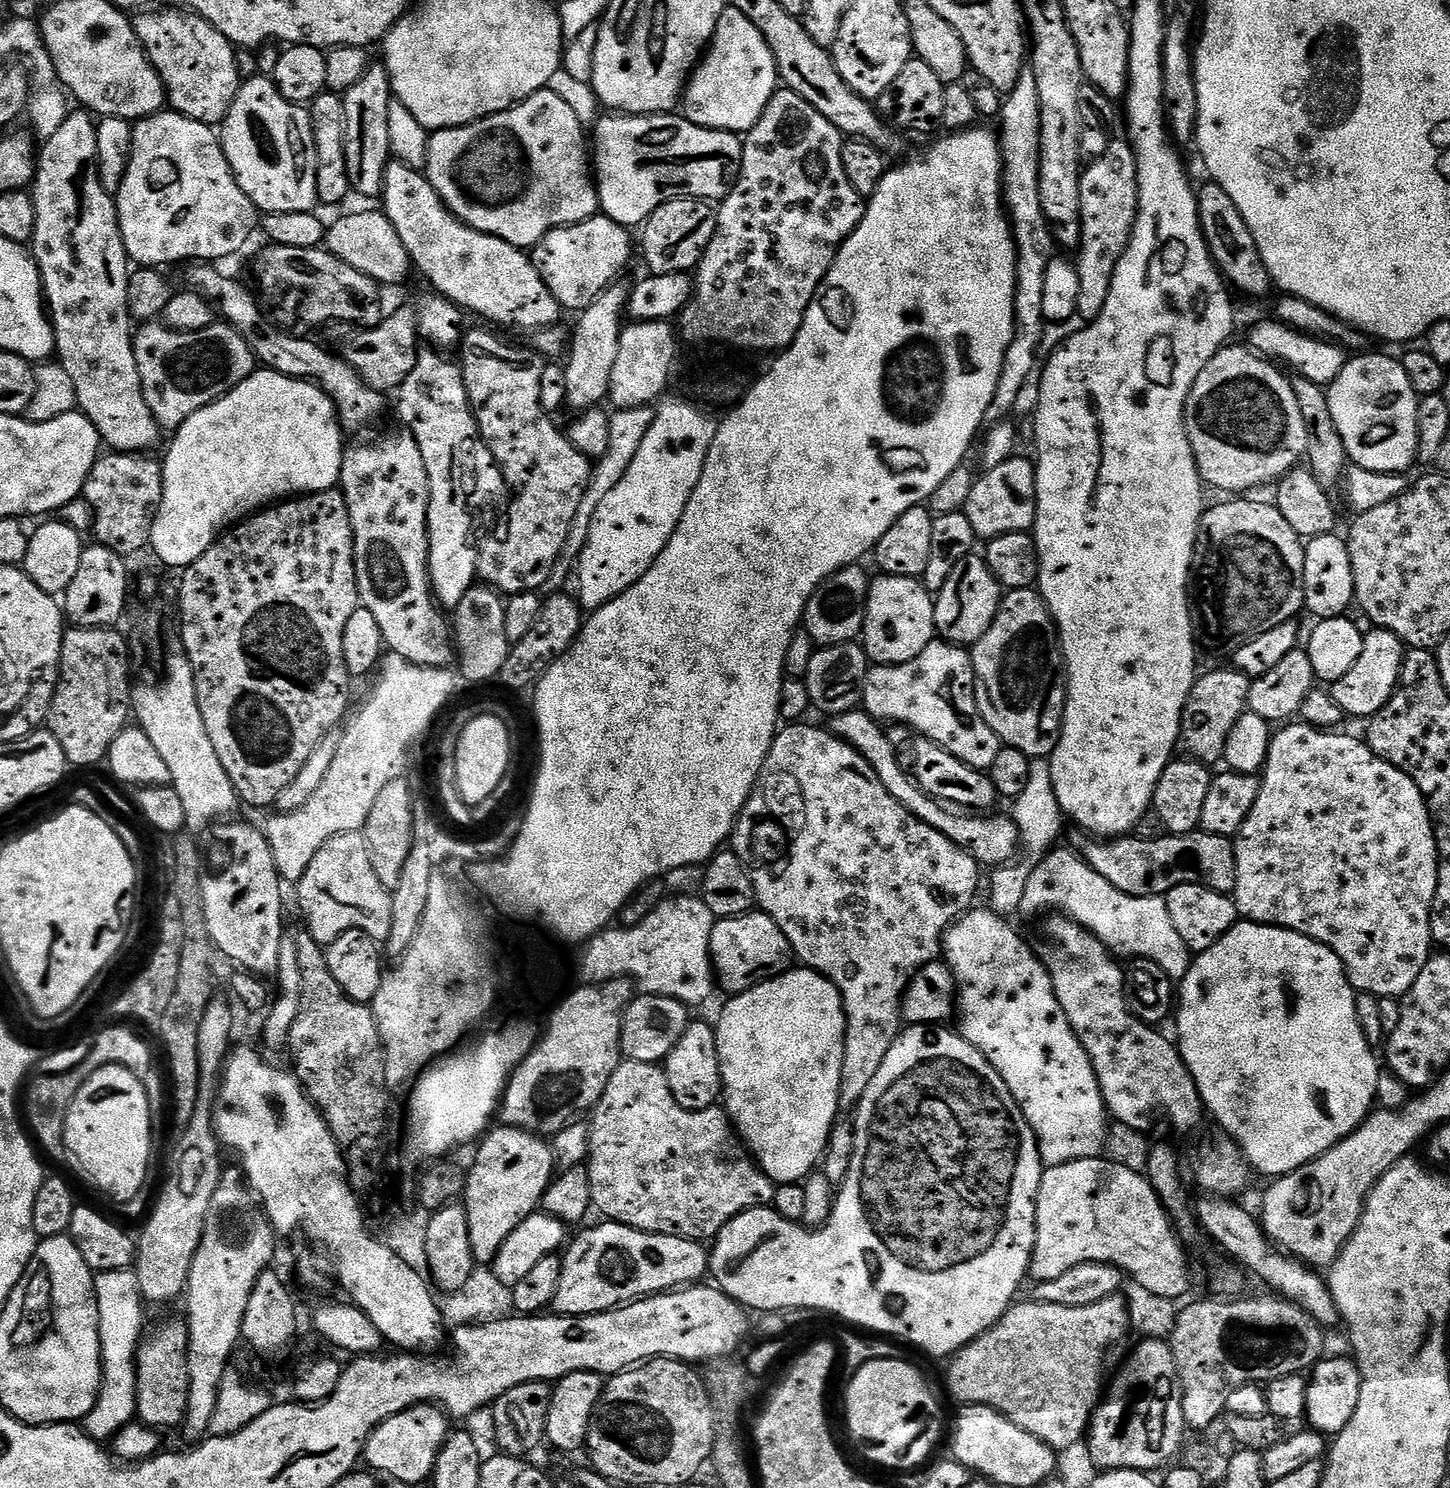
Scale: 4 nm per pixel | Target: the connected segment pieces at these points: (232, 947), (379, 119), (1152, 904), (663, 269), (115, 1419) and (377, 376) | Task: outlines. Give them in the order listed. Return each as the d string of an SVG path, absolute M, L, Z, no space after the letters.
M220 822L211 829L210 835L216 839L216 844L220 847L220 852L224 855L224 869L221 872L216 872L213 876L205 875L202 879L202 910L206 910L206 930L212 939L213 949L217 953L220 952L228 960L233 960L234 963L240 964L239 966L243 971L253 973L261 978L275 977L278 970L278 949L282 947L282 938L286 934L284 928L284 896L280 893L282 881L278 870L274 866L274 854L270 850L268 840L265 838L263 831L259 827L251 828L248 824L228 824L232 822Z
M376 62L364 73L364 77L350 86L348 91L343 93L344 105L346 106L346 166L350 186L355 195L379 197L384 190L384 175L392 156L390 146L390 125L386 122L390 110L388 104L394 99L392 94L392 83L388 77L388 69L383 63Z
M1060 846L1039 861L1026 882L1020 912L1036 914L1048 908L1071 917L1080 927L1094 933L1108 950L1120 958L1152 960L1172 981L1183 980L1194 959L1186 942L1170 922L1168 901L1164 896L1131 896L1122 894L1102 874L1085 863L1077 851Z
M681 198L668 200L654 214L650 214L642 225L638 248L644 251L644 260L648 263L647 271L654 276L662 274L691 273L700 265L700 259L710 246L710 238L716 233L717 209L707 200Z
M114 1270L96 1276L96 1301L100 1315L100 1357L104 1378L94 1410L85 1416L82 1427L94 1440L111 1441L122 1429L137 1419L136 1415L136 1350L142 1339L140 1304L142 1297L135 1271Z
M411 307L400 308L383 317L372 328L356 330L344 344L342 357L354 371L360 375L368 388L385 394L395 393L410 378L418 355L418 333L416 331L416 313Z

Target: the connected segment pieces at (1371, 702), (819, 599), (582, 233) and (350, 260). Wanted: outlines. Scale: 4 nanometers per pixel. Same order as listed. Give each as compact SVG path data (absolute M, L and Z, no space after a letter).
M1373 627L1364 632L1362 642L1362 654L1358 654L1358 662L1342 674L1342 678L1331 681L1330 691L1334 702L1344 711L1345 717L1364 716L1371 718L1390 702L1390 698L1395 694L1400 682L1400 671L1404 665L1404 653L1406 645L1398 639L1390 630L1382 630Z
M859 563L848 564L842 570L838 570L830 578L826 578L808 599L808 605L804 611L802 621L803 631L810 634L810 638L818 646L830 644L850 644L861 639L864 631L864 619L866 618L866 602L868 601L868 591L872 585L872 580L868 572Z
M597 214L580 224L568 224L564 228L550 230L536 247L531 249L532 265L542 274L542 282L554 294L561 309L579 314L589 308L608 287L617 283L624 267L632 260L634 240L628 237L629 229L614 222L609 216Z
M383 210L376 212L352 212L349 216L340 216L336 221L327 225L326 250L334 254L342 262L354 266L354 270L362 270L370 278L374 278L377 284L387 286L387 284L400 284L408 276L408 271L413 271L414 265L406 246L402 244L402 238L398 236L398 230L390 222L390 218Z

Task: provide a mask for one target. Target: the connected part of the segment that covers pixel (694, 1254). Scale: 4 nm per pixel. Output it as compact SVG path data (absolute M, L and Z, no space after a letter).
M611 1222L587 1228L580 1230L585 1232L578 1233L576 1244L569 1243L563 1253L562 1278L551 1307L555 1315L589 1316L609 1312L645 1296L699 1285L703 1281L700 1279L709 1275L710 1252L701 1241L639 1232Z

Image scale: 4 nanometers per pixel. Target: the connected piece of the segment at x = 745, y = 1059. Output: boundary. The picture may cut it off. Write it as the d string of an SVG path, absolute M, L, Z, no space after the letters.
M796 966L781 976L775 976L772 980L754 985L750 990L735 993L729 1000L732 1001L720 1012L720 1021L715 1021L714 1024L718 1054L720 1055L720 1073L724 1079L722 1096L725 1101L728 1099L728 1104L726 1103L728 1119L731 1120L744 1147L751 1152L752 1159L759 1164L760 1169L773 1182L795 1184L803 1181L817 1171L824 1155L824 1149L828 1147L828 1135L832 1132L832 1125L836 1123L838 1113L841 1111L838 1086L842 1078L842 1058L846 1042L846 1014L842 1007L842 998L835 986L825 976L818 975L811 968Z

